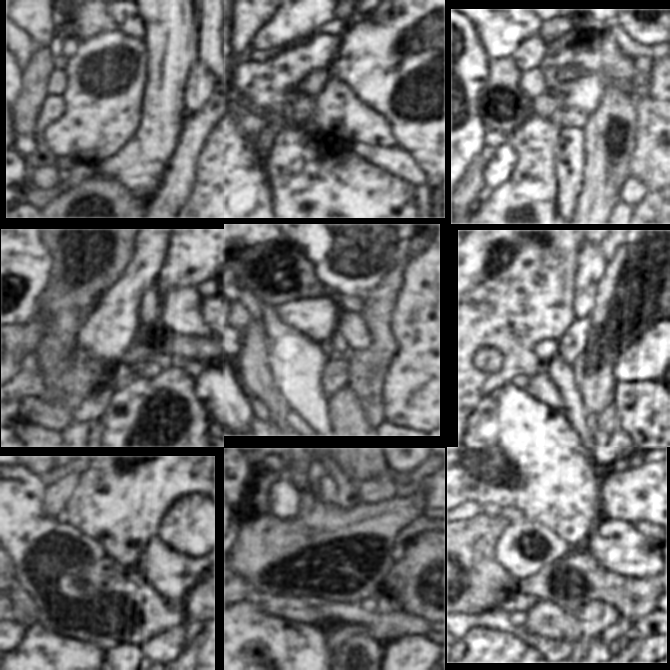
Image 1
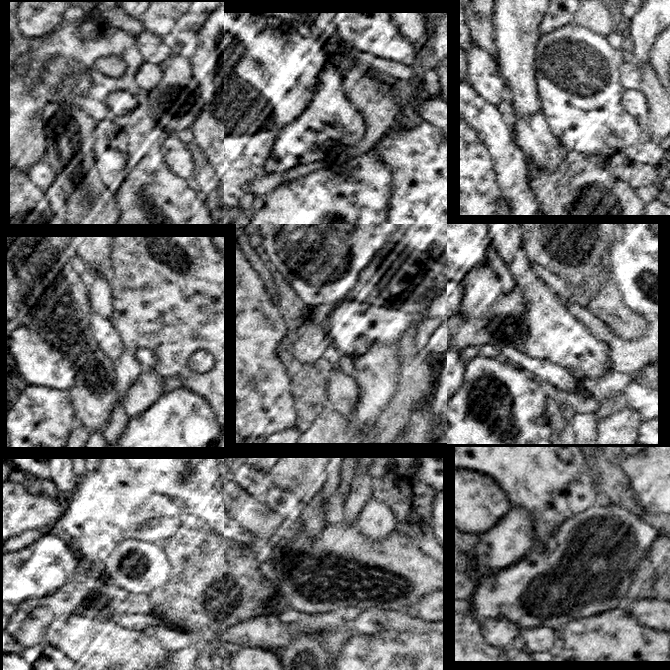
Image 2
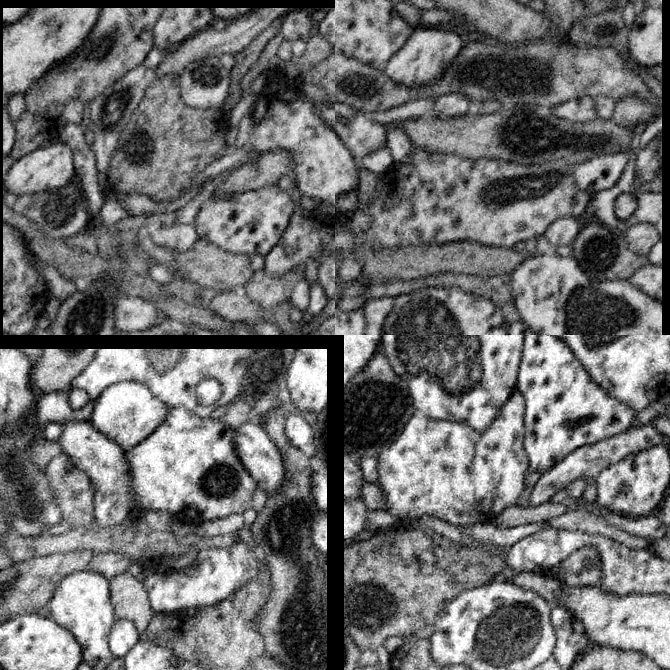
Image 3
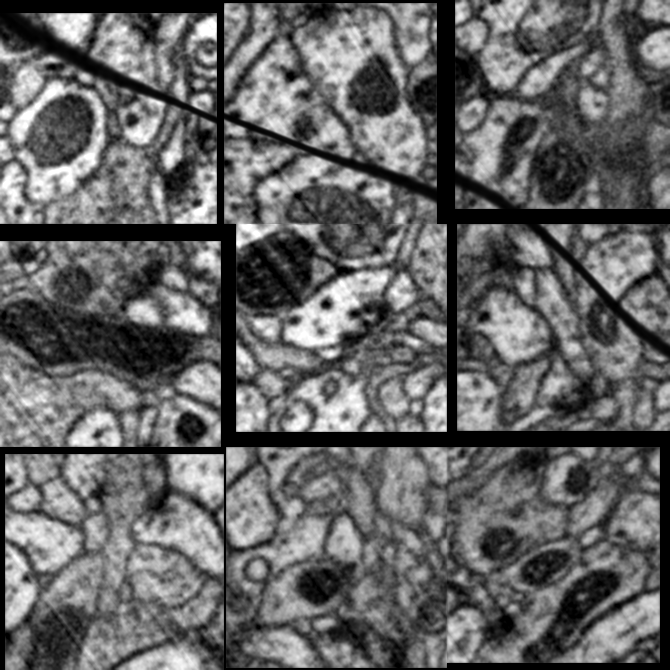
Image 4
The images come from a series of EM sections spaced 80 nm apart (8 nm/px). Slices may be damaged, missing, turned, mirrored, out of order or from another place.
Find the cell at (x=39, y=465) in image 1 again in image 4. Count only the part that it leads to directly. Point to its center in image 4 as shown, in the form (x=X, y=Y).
(x=56, y=500)

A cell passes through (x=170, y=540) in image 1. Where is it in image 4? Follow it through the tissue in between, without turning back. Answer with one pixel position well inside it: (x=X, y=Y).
(x=245, y=513)

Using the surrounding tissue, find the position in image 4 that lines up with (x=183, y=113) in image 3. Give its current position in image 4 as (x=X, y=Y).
(x=537, y=499)

